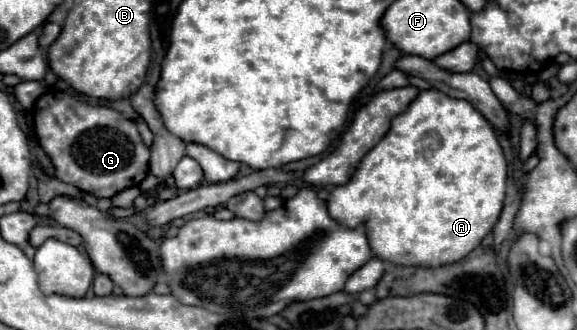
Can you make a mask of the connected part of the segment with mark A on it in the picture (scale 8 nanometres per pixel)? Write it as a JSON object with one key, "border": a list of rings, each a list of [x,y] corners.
{"border":[[[425,89],[425,91],[419,91],[419,95],[409,103],[409,107],[391,121],[389,133],[363,157],[363,161],[359,163],[351,181],[347,185],[339,185],[331,191],[329,213],[331,213],[331,217],[335,217],[339,223],[343,223],[347,227],[357,227],[359,223],[365,223],[367,237],[371,241],[371,249],[379,259],[387,259],[387,261],[401,263],[401,265],[423,265],[423,267],[425,265],[445,265],[445,263],[461,261],[467,253],[471,253],[475,247],[481,245],[483,237],[495,227],[495,223],[501,215],[503,201],[505,201],[505,189],[507,189],[507,161],[505,161],[505,153],[497,141],[497,135],[495,135],[491,123],[469,101],[447,97],[439,89]]]}

